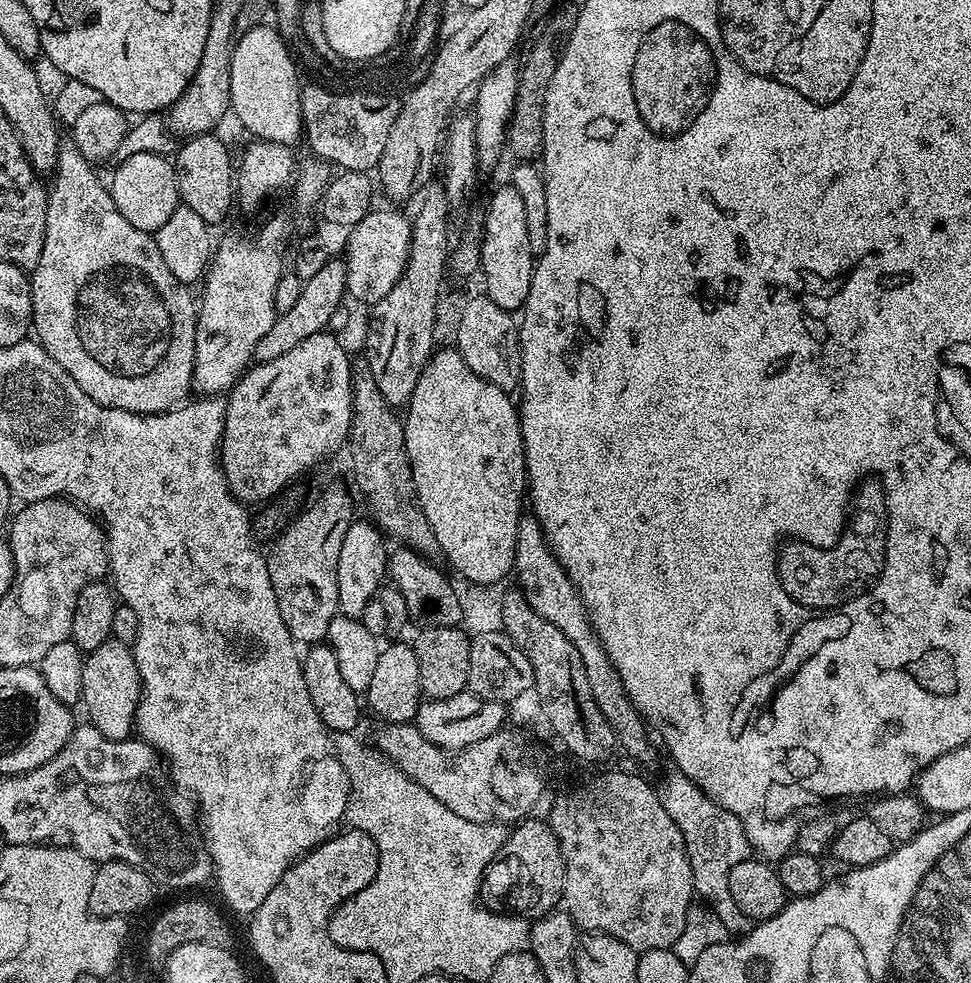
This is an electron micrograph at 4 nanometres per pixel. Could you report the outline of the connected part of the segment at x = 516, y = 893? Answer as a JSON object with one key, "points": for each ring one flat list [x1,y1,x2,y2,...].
{"points":[[525,818,515,825,508,833,508,840,503,846,503,858,489,864,488,871,484,873,482,892,486,897,496,896,500,888,505,888,508,893,504,896,503,911,525,918,539,918,548,915,564,899,564,859,562,850,558,846,558,838,554,834,551,823]]}

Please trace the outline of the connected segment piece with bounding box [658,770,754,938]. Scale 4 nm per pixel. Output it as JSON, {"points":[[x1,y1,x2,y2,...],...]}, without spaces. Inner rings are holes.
{"points":[[672,770,664,780,664,785,659,785,660,801,674,818,678,830,682,830,682,838,686,842,686,854,690,858,690,874,694,878,694,892,700,896,705,905,711,908,718,918,722,918,722,926,733,937,747,936,754,927,754,922,734,902,730,895,730,870,738,866,738,862,749,859,754,849,746,838,746,830,742,830,742,822,730,810,718,806,707,794,702,791,690,778,681,772]]}

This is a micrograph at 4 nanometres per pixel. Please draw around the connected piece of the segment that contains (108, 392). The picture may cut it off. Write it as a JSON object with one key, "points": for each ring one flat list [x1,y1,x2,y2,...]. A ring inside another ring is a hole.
{"points":[[70,134,61,135,56,155,56,170,50,180,48,205,46,206,46,238,42,242,42,258,38,258,38,266,31,269,30,283,32,285,32,328,35,339,47,350,50,358,82,386,84,393,103,408,117,408,127,412,141,414,155,414,167,412,175,408,185,399,187,392,193,391,192,375,194,374,194,358,196,357,196,317,198,304,190,293,189,285,180,284,174,274,166,267,162,254,158,251,156,237,151,232,138,230,138,226,130,226,122,214,118,214,118,206,114,206,114,198,109,185,100,181,100,176,95,172,93,161,86,159,77,143]]}

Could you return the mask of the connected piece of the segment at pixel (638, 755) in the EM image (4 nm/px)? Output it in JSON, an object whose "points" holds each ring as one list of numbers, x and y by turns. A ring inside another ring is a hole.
{"points":[[524,514,520,517,518,526,518,542,516,543,516,563,514,565,514,577,518,583,519,591,524,593,526,602,546,622,554,622,570,642,574,642,574,650,578,650,578,658,582,658,582,666,586,666,586,678,590,681,590,694,594,694,594,702,598,702,598,710,610,722,610,726,616,735,616,743,628,756,648,764,656,756,656,748,652,745,653,737,646,727,640,712,626,694,626,686,622,686,622,678,618,678,618,670,614,670,614,664,610,662,610,656,602,646,598,634,588,617,588,607,582,602,578,590,570,582,564,567,558,562,558,558,552,553,551,546,544,536,542,526,535,516]]}

